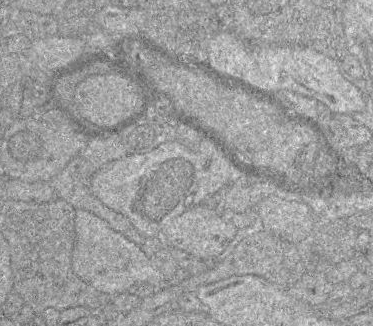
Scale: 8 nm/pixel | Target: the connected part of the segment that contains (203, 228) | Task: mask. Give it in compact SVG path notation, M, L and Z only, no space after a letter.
M204 205L191 208L164 225L161 237L165 244L201 259L219 256L233 240L238 228Z

